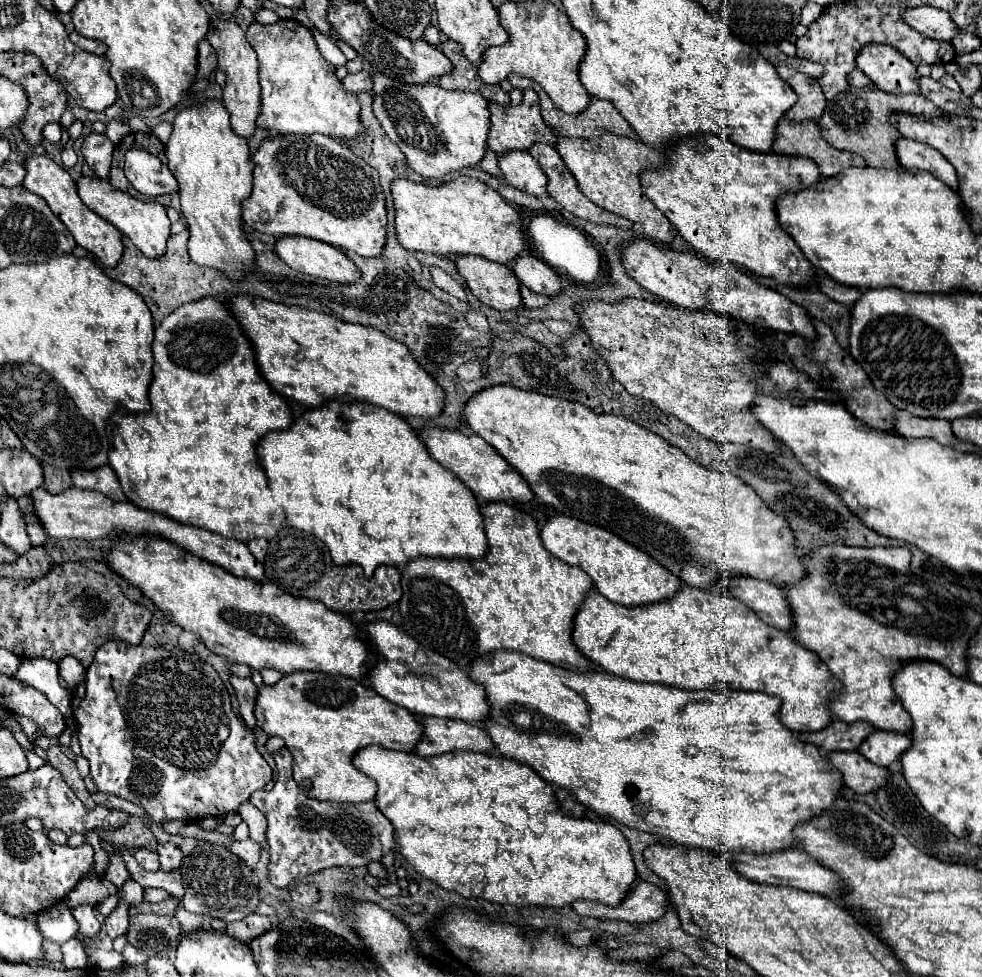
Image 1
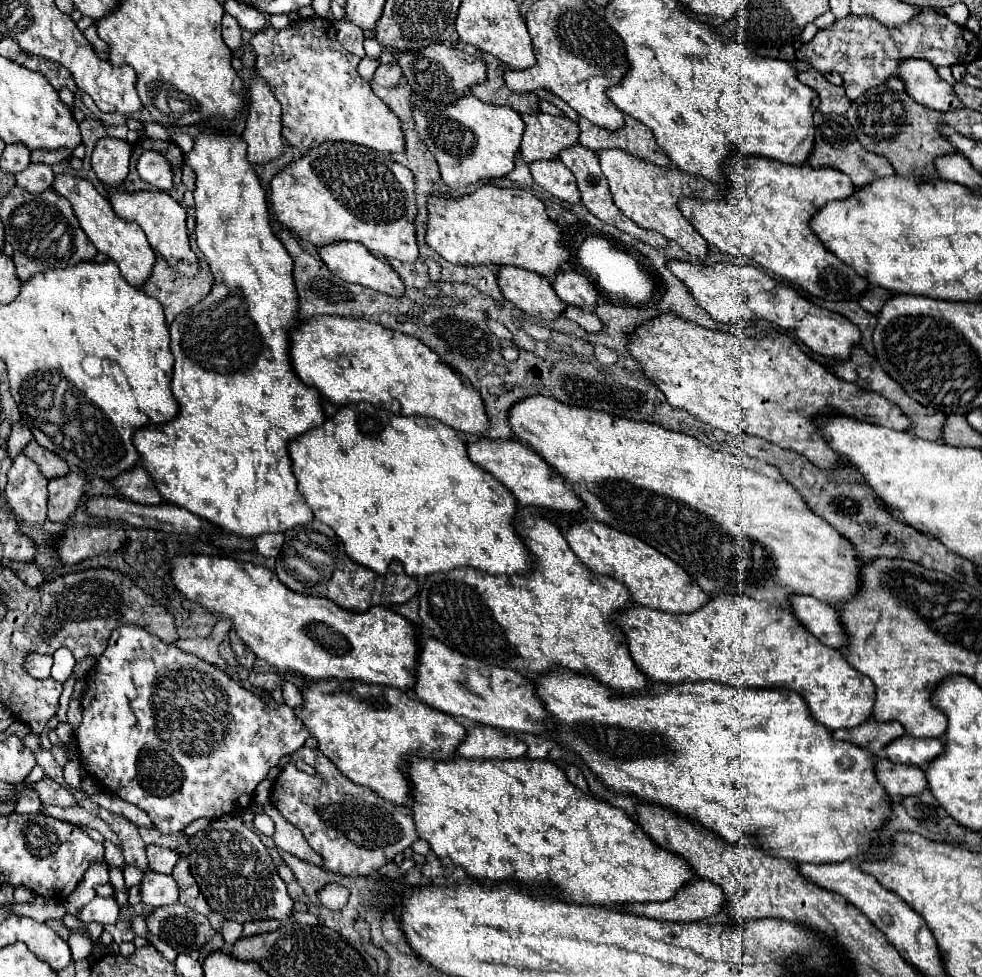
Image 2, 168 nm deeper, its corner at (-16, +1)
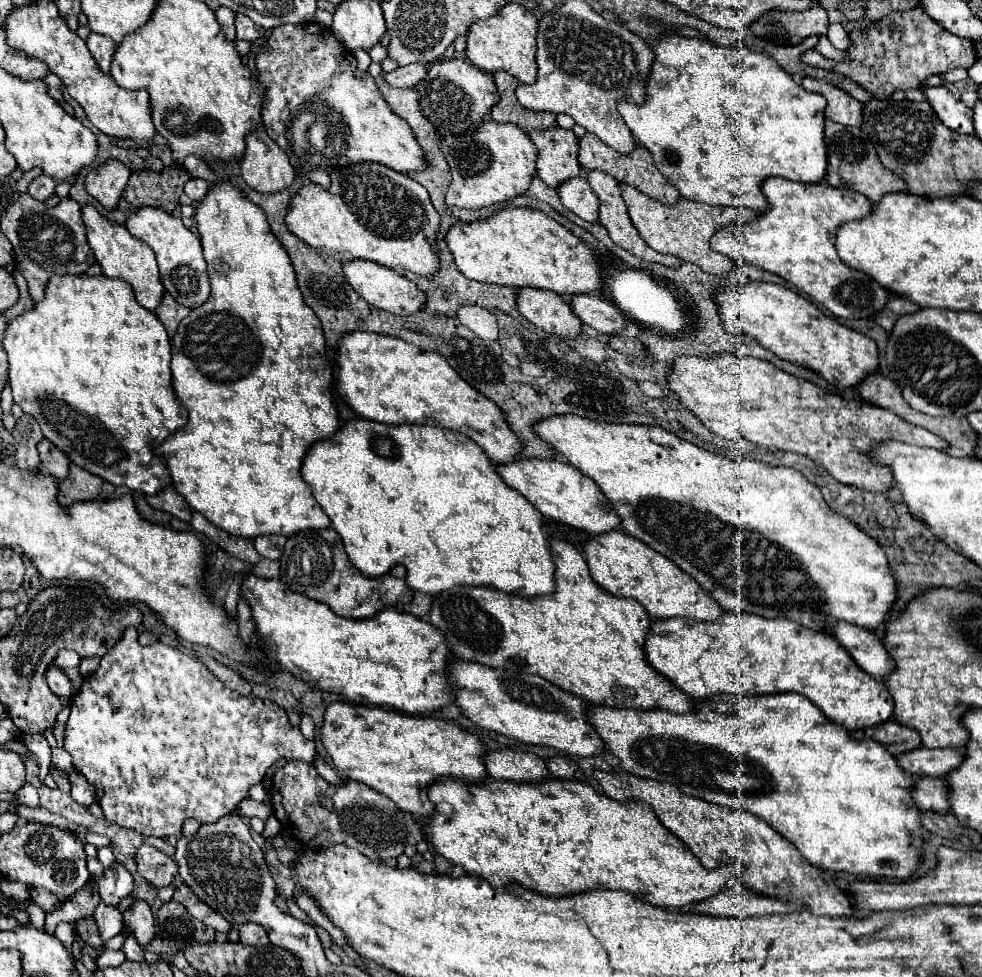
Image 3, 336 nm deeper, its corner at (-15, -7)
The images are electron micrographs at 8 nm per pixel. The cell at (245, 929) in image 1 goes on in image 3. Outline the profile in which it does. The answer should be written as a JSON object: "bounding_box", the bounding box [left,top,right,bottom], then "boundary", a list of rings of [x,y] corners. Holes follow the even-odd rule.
{"bounding_box":[239,923,269,945],"boundary":[[[243,923],[239,927],[239,933],[241,933],[241,939],[245,945],[267,945],[269,939],[267,939],[267,931],[255,923]]]}

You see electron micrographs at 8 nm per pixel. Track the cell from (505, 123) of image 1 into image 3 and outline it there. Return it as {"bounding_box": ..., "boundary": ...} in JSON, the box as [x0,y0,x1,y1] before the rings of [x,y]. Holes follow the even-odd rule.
{"bounding_box":[529,127,581,187],"boundary":[[[553,127],[547,131],[529,131],[529,139],[537,147],[537,177],[549,187],[557,187],[565,179],[581,173],[577,161],[577,137],[569,129]]]}

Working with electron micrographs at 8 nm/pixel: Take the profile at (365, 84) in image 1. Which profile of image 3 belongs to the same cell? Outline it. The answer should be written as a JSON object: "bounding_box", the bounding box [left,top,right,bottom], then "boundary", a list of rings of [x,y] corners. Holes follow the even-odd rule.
{"bounding_box":[385,63,427,89],"boundary":[[[411,63],[405,67],[397,67],[391,73],[385,73],[385,79],[391,87],[401,87],[401,89],[413,89],[419,79],[425,77],[427,63]]]}

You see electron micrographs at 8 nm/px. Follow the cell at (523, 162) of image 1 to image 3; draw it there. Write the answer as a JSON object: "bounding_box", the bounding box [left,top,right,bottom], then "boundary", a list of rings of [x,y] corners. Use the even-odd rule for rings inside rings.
{"bounding_box":[557,177,599,223],"boundary":[[[573,177],[557,187],[557,195],[559,195],[563,207],[567,207],[569,211],[573,211],[575,215],[579,215],[585,221],[595,223],[599,199],[587,185],[589,183],[583,177]]]}

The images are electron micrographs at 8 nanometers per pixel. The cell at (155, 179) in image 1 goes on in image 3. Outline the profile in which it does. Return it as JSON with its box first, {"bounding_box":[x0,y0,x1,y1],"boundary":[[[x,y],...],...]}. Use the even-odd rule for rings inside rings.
{"bounding_box":[185,179,209,201],"boundary":[[[189,179],[185,183],[185,195],[191,197],[193,201],[201,201],[207,191],[209,191],[209,183],[203,179]]]}

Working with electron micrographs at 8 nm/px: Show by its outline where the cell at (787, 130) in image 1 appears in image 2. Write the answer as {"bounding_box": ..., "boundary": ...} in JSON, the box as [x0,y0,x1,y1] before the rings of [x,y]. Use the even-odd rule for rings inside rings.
{"bounding_box":[808,113,894,189],"boundary":[[[816,113],[816,147],[808,159],[808,165],[812,167],[834,167],[842,173],[846,173],[852,183],[860,189],[880,177],[890,177],[894,175],[894,167],[886,157],[874,155],[870,151],[866,151],[860,141],[856,139],[856,133],[852,129],[852,125],[848,123],[846,115],[824,115],[824,113]]]}

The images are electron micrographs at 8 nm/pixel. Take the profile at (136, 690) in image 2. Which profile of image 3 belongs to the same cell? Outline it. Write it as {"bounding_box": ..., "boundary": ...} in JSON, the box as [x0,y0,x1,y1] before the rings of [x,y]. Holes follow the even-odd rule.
{"bounding_box":[63,627,315,839],"boundary":[[[135,627],[125,629],[121,639],[101,659],[99,669],[93,675],[85,677],[79,695],[73,697],[73,701],[71,701],[71,715],[67,719],[67,731],[65,731],[65,741],[63,741],[63,747],[73,757],[73,767],[77,771],[81,771],[85,775],[85,779],[93,785],[97,803],[101,805],[107,821],[111,821],[115,825],[121,825],[125,829],[133,829],[133,831],[137,831],[141,835],[153,835],[153,837],[161,837],[161,839],[179,837],[185,819],[197,819],[201,825],[205,825],[205,823],[219,821],[227,813],[233,813],[237,809],[239,801],[243,801],[249,795],[249,789],[263,781],[265,771],[277,759],[285,757],[285,759],[301,759],[301,761],[307,761],[307,763],[313,761],[315,741],[305,739],[303,733],[299,731],[299,727],[293,727],[289,723],[285,711],[279,705],[275,705],[269,699],[259,699],[259,697],[253,697],[253,695],[249,695],[249,697],[239,695],[237,691],[231,691],[231,689],[223,687],[221,681],[215,675],[211,675],[207,671],[207,667],[203,663],[199,663],[195,657],[183,655],[175,647],[163,645],[161,641],[151,643],[151,645],[141,645],[137,641],[137,637],[139,637],[139,633],[137,633]]]}

